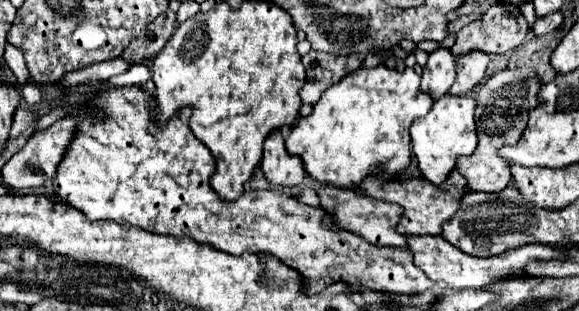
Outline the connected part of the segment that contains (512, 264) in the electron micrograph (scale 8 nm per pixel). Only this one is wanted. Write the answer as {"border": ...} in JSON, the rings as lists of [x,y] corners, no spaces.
{"border":[[[405,234],[405,238],[407,238],[407,246],[405,248],[413,254],[415,266],[421,268],[431,280],[443,280],[453,290],[465,290],[465,288],[479,290],[479,288],[487,288],[489,284],[495,284],[497,280],[521,278],[521,272],[523,272],[523,268],[527,266],[529,260],[551,260],[551,258],[559,258],[557,250],[553,250],[551,246],[543,246],[543,244],[525,244],[521,248],[507,250],[507,252],[503,252],[499,256],[477,258],[477,256],[469,256],[469,254],[453,248],[453,244],[449,244],[441,236]]]}

